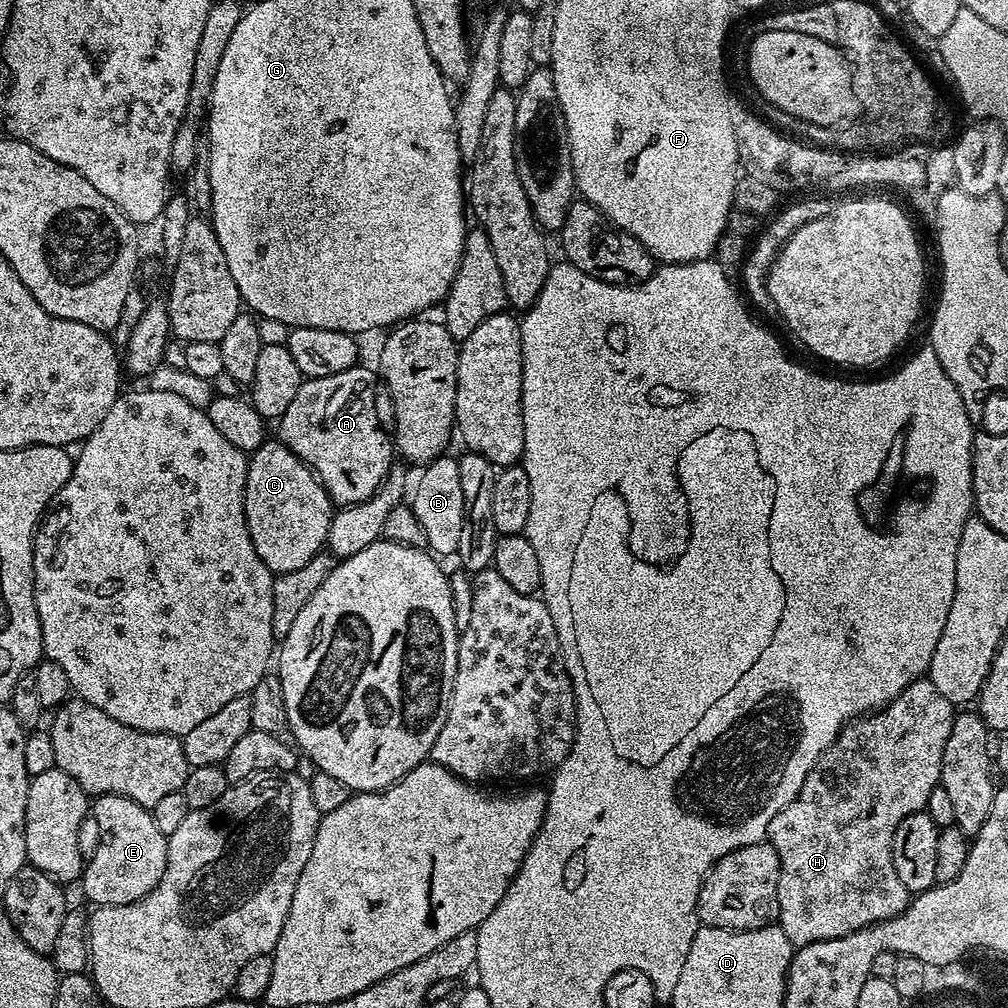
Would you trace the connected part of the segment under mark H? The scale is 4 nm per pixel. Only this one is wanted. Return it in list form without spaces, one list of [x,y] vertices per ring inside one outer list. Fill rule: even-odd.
[[[929,679],[915,680],[897,700],[888,703],[888,707],[859,717],[851,724],[846,724],[840,732],[840,737],[825,750],[822,758],[814,766],[814,770],[810,770],[804,783],[804,789],[800,791],[800,797],[794,802],[790,802],[790,806],[786,806],[786,810],[782,810],[782,814],[778,814],[778,818],[774,818],[774,822],[770,822],[767,843],[772,844],[774,850],[778,850],[780,859],[778,926],[796,948],[804,948],[807,944],[814,942],[833,940],[842,938],[846,934],[854,934],[858,930],[869,928],[872,924],[881,924],[883,920],[892,920],[900,912],[908,909],[910,894],[906,890],[906,886],[902,886],[902,882],[898,878],[898,870],[894,870],[894,854],[892,853],[894,834],[898,830],[902,818],[906,818],[912,812],[925,811],[931,791],[939,785],[942,750],[946,750],[946,738],[950,738],[953,715],[954,705],[947,701],[942,694],[938,694],[938,690],[934,688]]]

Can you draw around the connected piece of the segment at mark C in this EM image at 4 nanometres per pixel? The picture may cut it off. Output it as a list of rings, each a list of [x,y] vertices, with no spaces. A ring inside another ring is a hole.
[[[269,439],[257,452],[248,456],[244,513],[254,550],[258,550],[258,558],[266,562],[272,573],[299,570],[306,566],[306,562],[310,562],[310,558],[325,551],[333,511],[333,502],[328,497],[328,491],[320,485],[319,478],[285,444],[281,444],[279,439]]]

